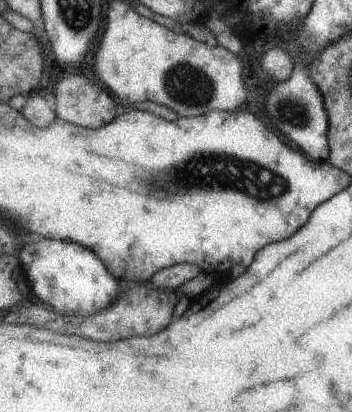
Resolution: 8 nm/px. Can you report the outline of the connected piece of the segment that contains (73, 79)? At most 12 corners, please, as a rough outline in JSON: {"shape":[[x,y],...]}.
{"shape":[[82,74],[52,87],[55,116],[83,128],[115,118],[116,99]]}

